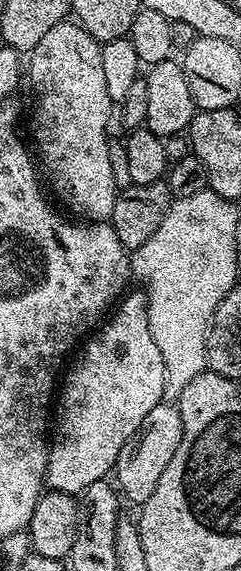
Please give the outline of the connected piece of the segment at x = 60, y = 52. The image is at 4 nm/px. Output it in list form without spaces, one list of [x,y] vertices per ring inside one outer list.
[[[68,19],[60,21],[27,54],[26,81],[32,84],[36,96],[31,144],[50,193],[52,188],[51,196],[73,218],[88,223],[107,222],[118,190],[110,168],[106,119],[113,102],[110,91],[106,91],[101,42],[91,37],[83,25]]]

